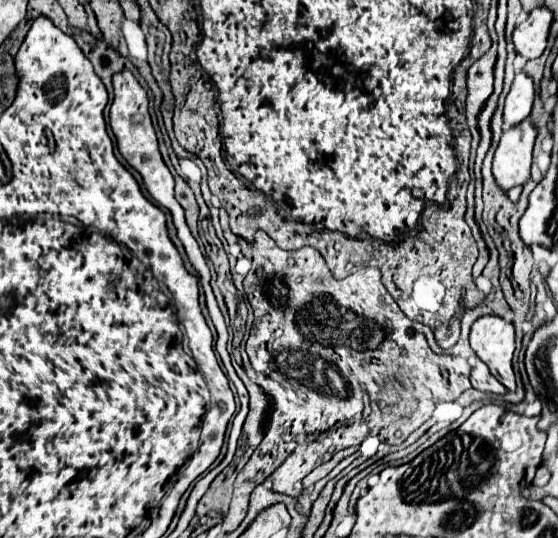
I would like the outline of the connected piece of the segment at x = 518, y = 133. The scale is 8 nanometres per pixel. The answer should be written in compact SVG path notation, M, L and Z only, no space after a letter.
M523 119L503 133L493 159L493 175L503 191L529 181L535 137L537 125L531 119Z

